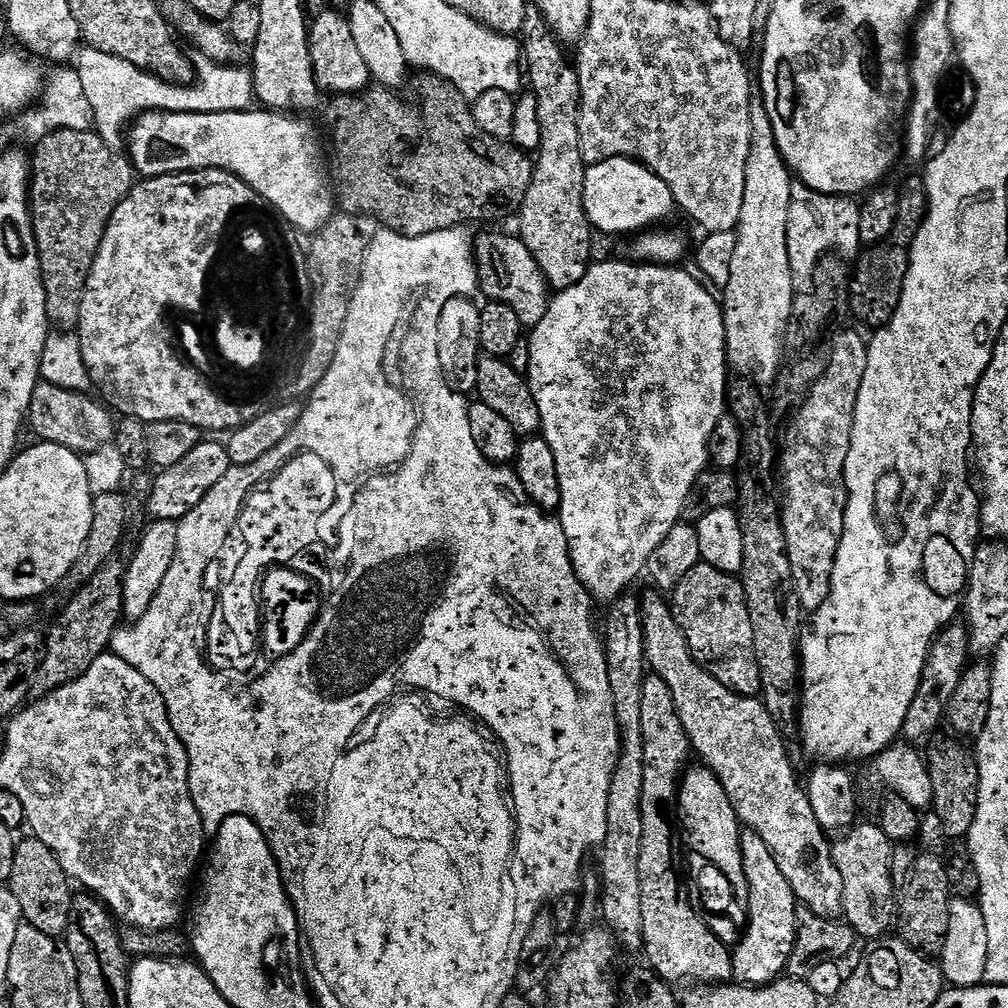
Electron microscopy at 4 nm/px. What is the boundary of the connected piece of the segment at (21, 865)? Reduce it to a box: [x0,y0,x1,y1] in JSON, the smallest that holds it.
[10,838,74,937]

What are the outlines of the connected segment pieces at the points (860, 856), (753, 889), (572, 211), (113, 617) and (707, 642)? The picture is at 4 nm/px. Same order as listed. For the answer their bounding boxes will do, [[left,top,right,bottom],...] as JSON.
[[832,823,894,942],[732,830,800,987],[519,95,594,290],[32,558,125,698],[670,562,761,696]]

